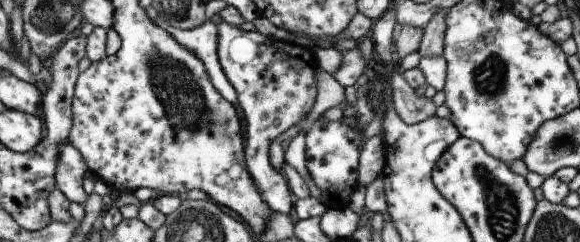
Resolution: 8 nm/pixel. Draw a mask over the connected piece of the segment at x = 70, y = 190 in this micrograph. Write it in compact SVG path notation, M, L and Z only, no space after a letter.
M71 144L59 147L59 159L55 169L57 189L69 199L70 203L82 204L87 201L87 194L83 190L83 178L89 172L89 167L79 153Z

